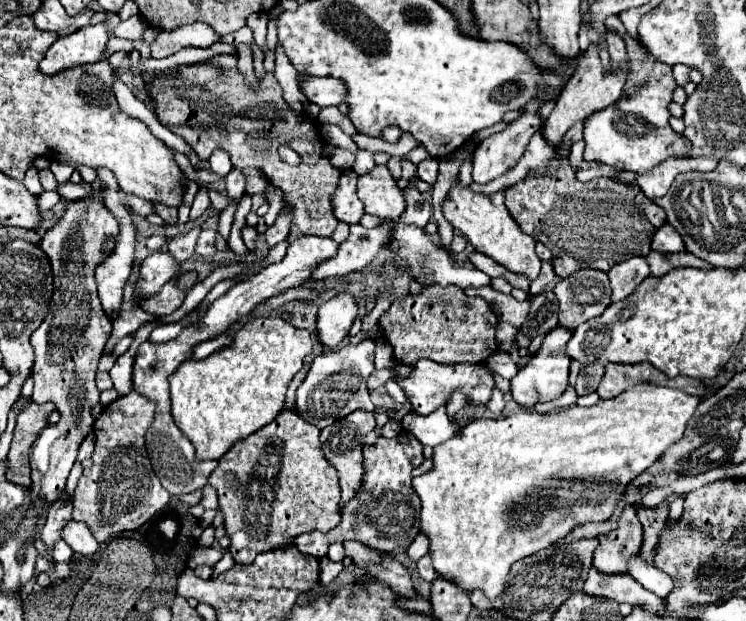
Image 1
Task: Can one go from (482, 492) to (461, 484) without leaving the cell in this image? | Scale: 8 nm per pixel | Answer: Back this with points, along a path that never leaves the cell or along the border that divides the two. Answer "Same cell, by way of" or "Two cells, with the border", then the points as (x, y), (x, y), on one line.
Same cell, by way of (461, 485)

